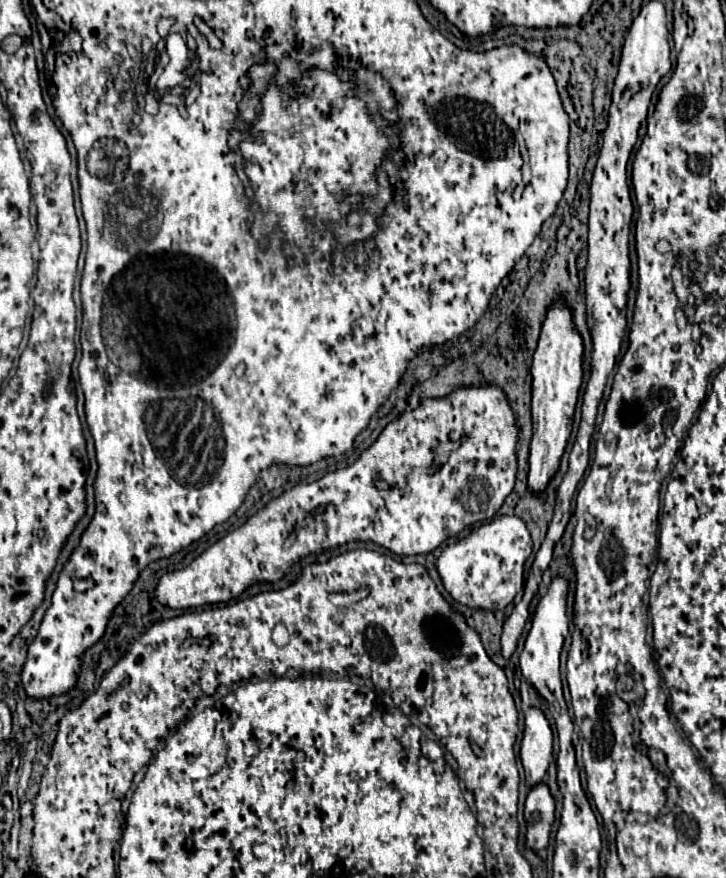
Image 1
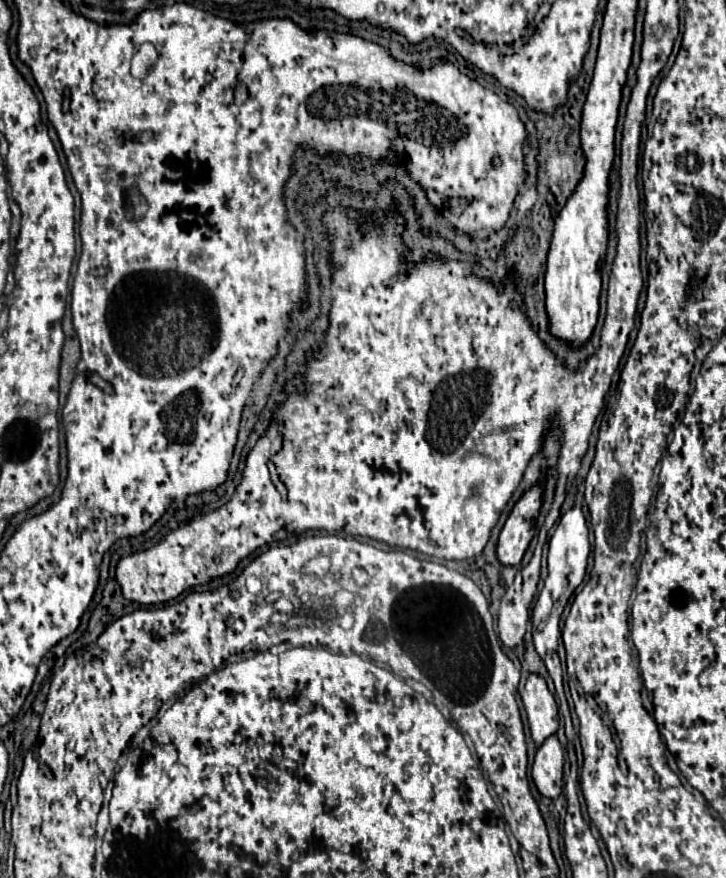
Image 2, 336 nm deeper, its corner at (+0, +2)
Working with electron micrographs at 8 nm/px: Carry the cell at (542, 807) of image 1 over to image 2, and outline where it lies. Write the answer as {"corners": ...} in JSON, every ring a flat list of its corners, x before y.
{"corners":[[557,735,545,739,533,761,533,781,541,795,555,799,563,789,563,747]]}

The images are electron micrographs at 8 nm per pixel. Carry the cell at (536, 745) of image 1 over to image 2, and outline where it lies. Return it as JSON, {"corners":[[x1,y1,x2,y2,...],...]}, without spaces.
{"corners":[[531,673,525,689,521,693,527,719,529,719,529,729,535,745,539,747,549,735,553,735,559,727,559,717,557,717,557,703,551,691,547,689,547,683,541,675]]}

